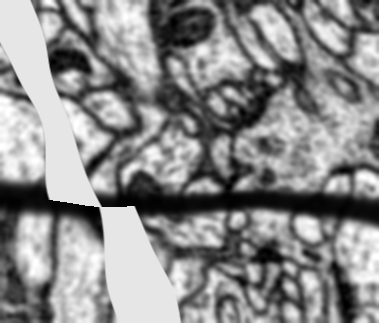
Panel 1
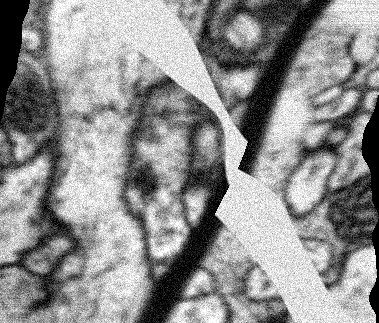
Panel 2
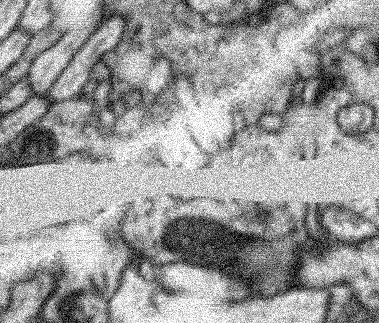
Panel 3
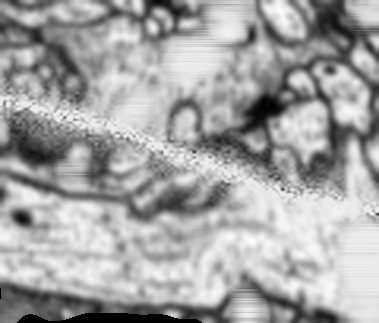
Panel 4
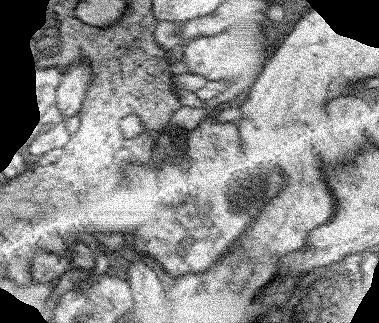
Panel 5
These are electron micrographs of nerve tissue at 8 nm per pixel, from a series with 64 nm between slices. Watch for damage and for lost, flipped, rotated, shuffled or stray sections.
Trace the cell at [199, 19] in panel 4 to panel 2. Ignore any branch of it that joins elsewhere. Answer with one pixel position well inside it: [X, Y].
[316, 133]

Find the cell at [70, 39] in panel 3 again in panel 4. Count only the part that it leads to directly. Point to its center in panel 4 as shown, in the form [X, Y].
[351, 99]

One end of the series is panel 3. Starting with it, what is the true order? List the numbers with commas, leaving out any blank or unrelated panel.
3, 1, 5, 2, 4

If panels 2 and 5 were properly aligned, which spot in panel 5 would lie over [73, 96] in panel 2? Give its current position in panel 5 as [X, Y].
[273, 285]

